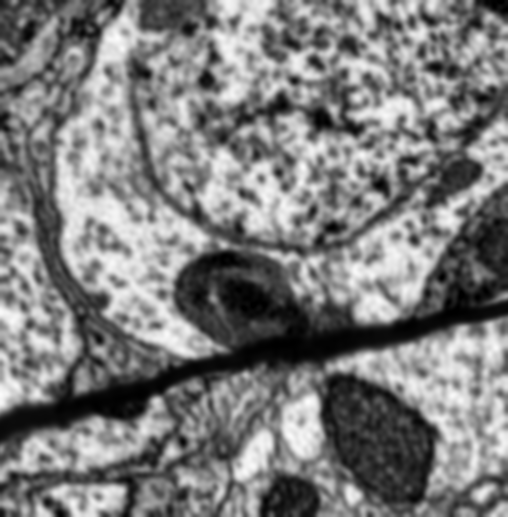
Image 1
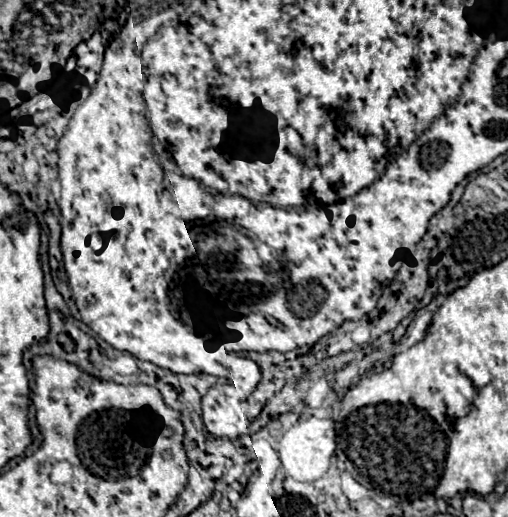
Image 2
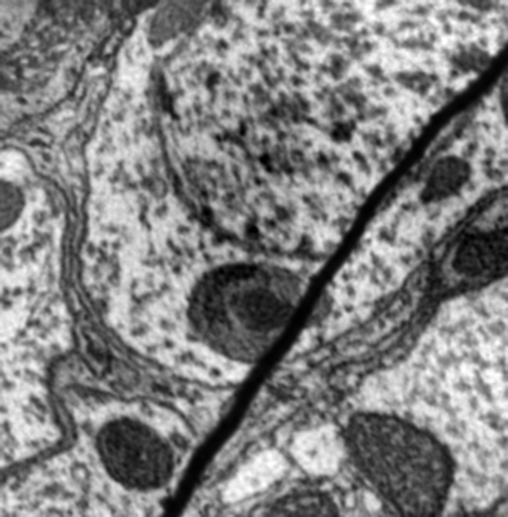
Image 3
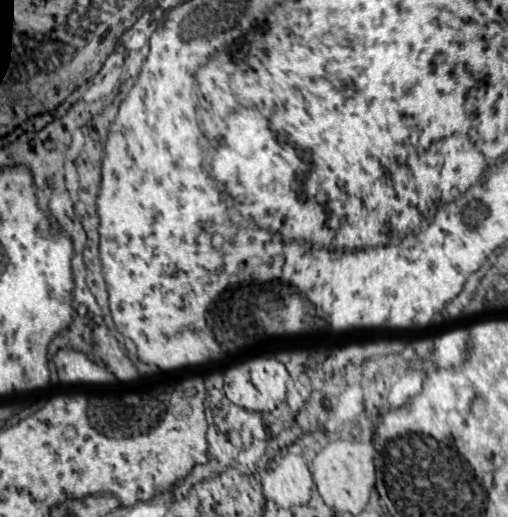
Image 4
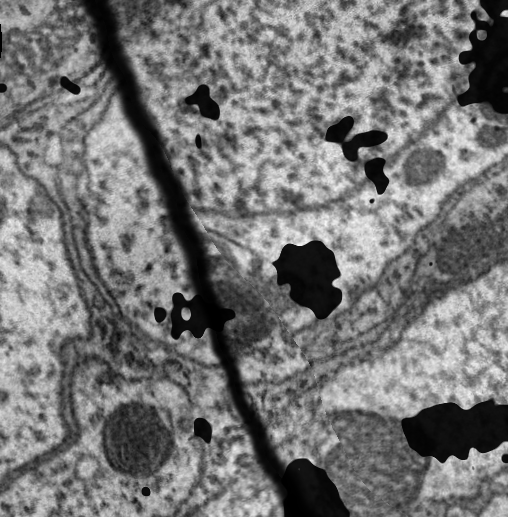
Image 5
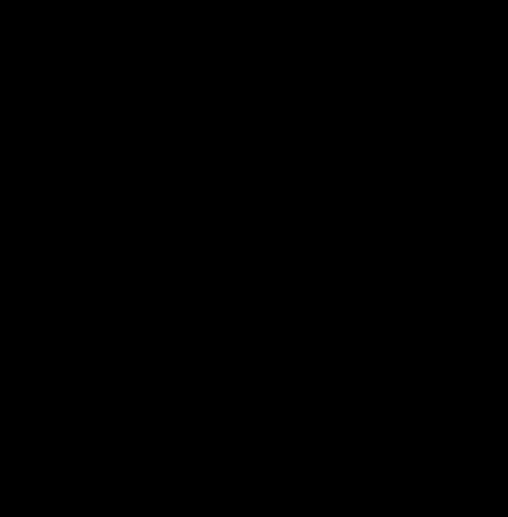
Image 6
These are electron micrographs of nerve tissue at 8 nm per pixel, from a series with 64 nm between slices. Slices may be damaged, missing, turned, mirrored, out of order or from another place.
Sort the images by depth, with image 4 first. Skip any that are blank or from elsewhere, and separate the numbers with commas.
4, 2, 5, 3, 1

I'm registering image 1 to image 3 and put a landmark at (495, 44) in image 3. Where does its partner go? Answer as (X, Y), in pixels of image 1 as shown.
(456, 51)

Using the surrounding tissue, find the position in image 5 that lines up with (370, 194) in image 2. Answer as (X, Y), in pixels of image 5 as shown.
(353, 197)

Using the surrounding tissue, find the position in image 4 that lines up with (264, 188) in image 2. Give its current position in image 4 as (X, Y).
(329, 234)

